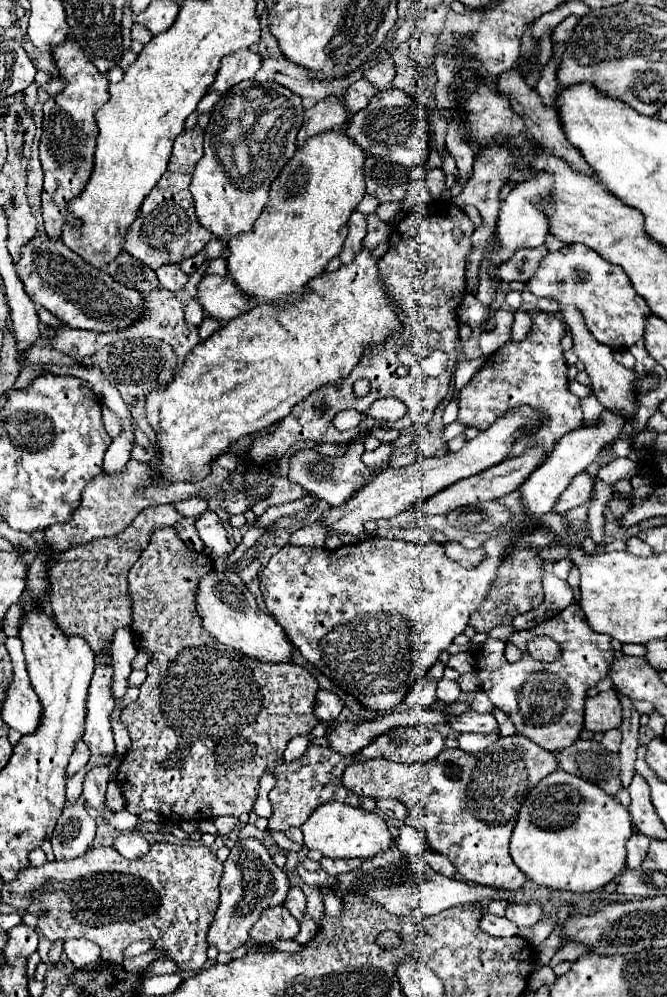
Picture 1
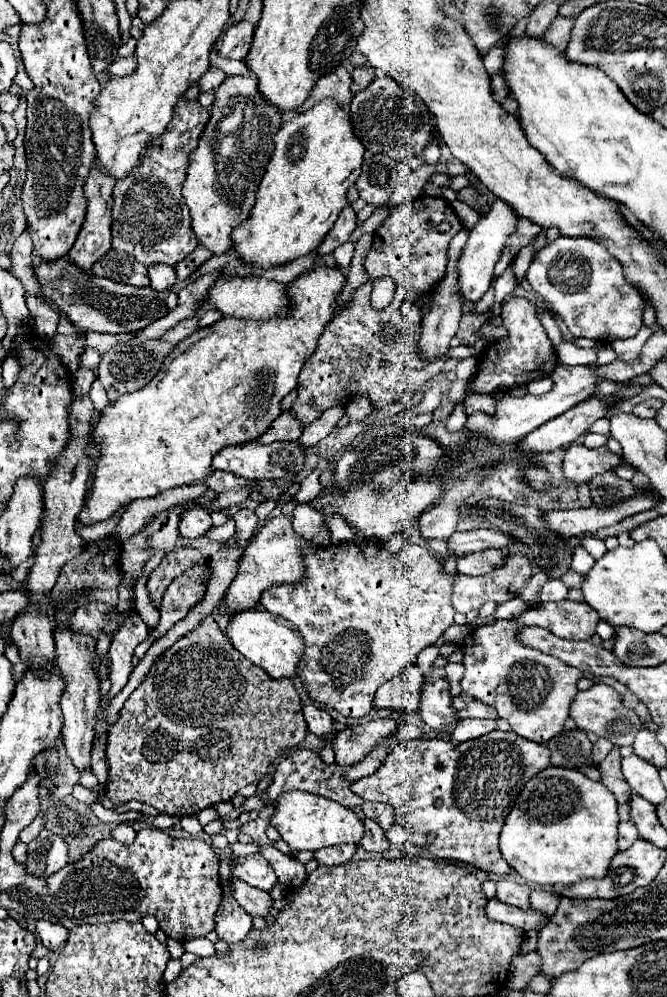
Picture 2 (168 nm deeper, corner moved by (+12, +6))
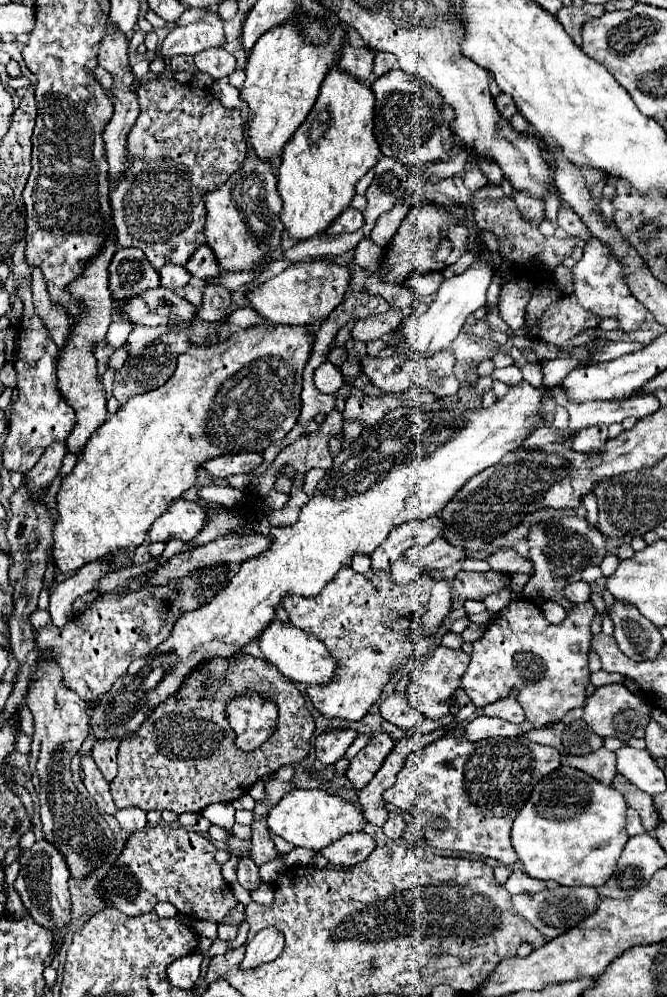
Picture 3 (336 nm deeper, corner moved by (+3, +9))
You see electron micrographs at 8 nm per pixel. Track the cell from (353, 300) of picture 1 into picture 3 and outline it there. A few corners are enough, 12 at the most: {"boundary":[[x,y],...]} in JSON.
{"boundary":[[311,325],[177,357],[89,437],[57,493],[75,571],[145,541],[205,461],[301,409]]}

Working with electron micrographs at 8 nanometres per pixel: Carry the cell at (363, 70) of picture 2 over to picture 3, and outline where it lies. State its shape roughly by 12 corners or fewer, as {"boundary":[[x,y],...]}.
{"boundary":[[375,53],[373,79],[395,67],[391,53]]}

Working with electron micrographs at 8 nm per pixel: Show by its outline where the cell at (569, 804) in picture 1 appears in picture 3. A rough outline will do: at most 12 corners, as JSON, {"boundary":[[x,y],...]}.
{"boundary":[[559,767],[511,841],[529,877],[599,887],[629,839],[619,791]]}

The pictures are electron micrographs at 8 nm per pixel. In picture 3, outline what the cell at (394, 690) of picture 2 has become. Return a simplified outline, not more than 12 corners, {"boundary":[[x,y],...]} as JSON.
{"boundary":[[389,693],[379,705],[383,719],[401,729],[423,723],[405,693]]}

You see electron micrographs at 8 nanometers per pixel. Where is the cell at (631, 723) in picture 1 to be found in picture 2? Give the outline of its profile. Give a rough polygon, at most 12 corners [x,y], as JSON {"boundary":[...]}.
{"boundary":[[614,748],[600,764],[602,784],[618,804],[630,802],[630,788],[620,772]]}

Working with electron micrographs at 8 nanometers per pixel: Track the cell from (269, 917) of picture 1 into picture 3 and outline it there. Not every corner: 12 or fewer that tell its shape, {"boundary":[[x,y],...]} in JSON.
{"boundary":[[251,857],[237,867],[237,881],[247,891],[261,885],[259,867]]}

